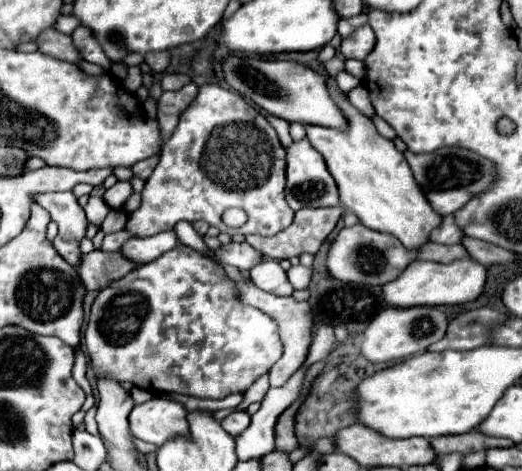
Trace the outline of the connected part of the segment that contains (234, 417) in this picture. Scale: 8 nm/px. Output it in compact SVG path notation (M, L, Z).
M235 411L235 413L227 415L221 421L221 425L223 425L223 429L227 433L231 433L233 437L237 437L237 435L241 435L241 431L245 431L249 427L249 421L251 421L251 417L249 417L247 411Z

